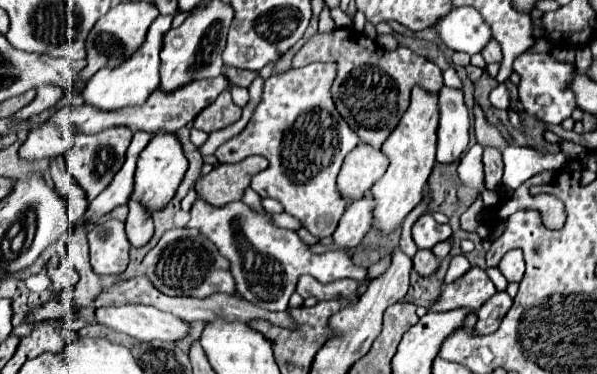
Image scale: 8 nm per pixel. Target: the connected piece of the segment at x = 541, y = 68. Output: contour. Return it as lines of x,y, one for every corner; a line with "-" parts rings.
527,51
515,59
513,69
521,77
519,101
529,115
533,115
545,123
553,123
553,125
559,125
567,117
571,117
573,109
577,107
575,93
571,91
571,81
575,75
575,67
571,63
557,61
551,53

